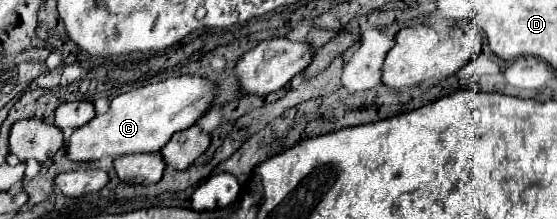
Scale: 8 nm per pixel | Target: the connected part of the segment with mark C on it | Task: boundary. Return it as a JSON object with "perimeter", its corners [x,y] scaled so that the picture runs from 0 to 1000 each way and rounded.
{"perimeter":[[[320,347],[294,374],[262,384],[197,466],[190,521],[169,530],[158,566],[136,584],[118,658],[118,712],[133,740],[172,740],[187,712],[284,694],[312,603],[341,584],[373,502],[388,402],[355,347]]]}

